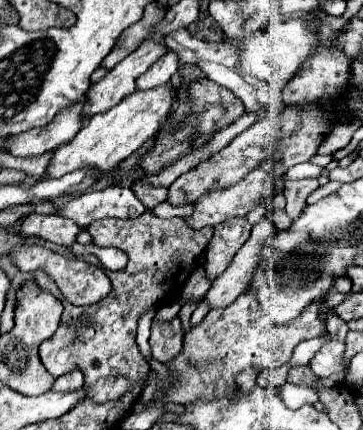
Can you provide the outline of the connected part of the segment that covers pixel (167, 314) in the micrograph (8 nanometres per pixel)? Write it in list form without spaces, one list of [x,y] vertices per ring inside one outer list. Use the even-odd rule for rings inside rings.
[[[169,304],[169,306],[161,306],[153,318],[153,322],[165,322],[165,320],[173,320],[181,310],[181,304]]]

